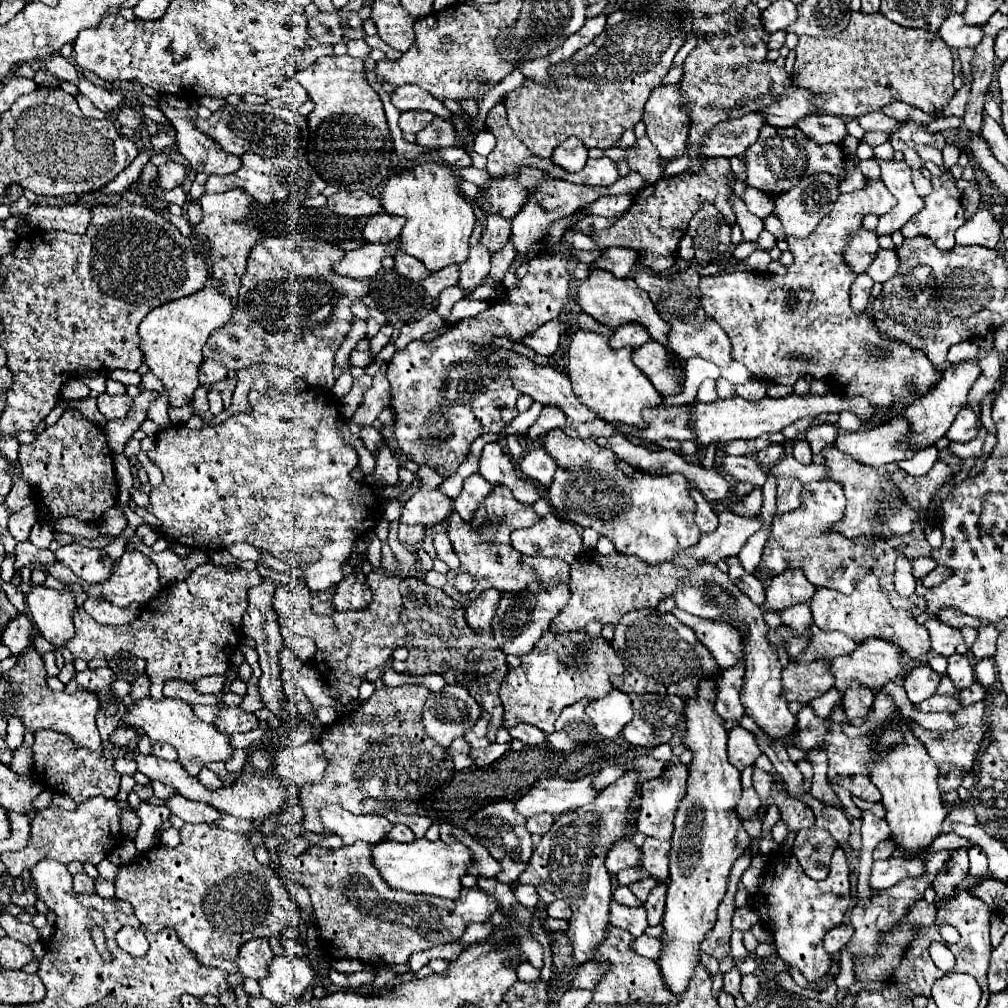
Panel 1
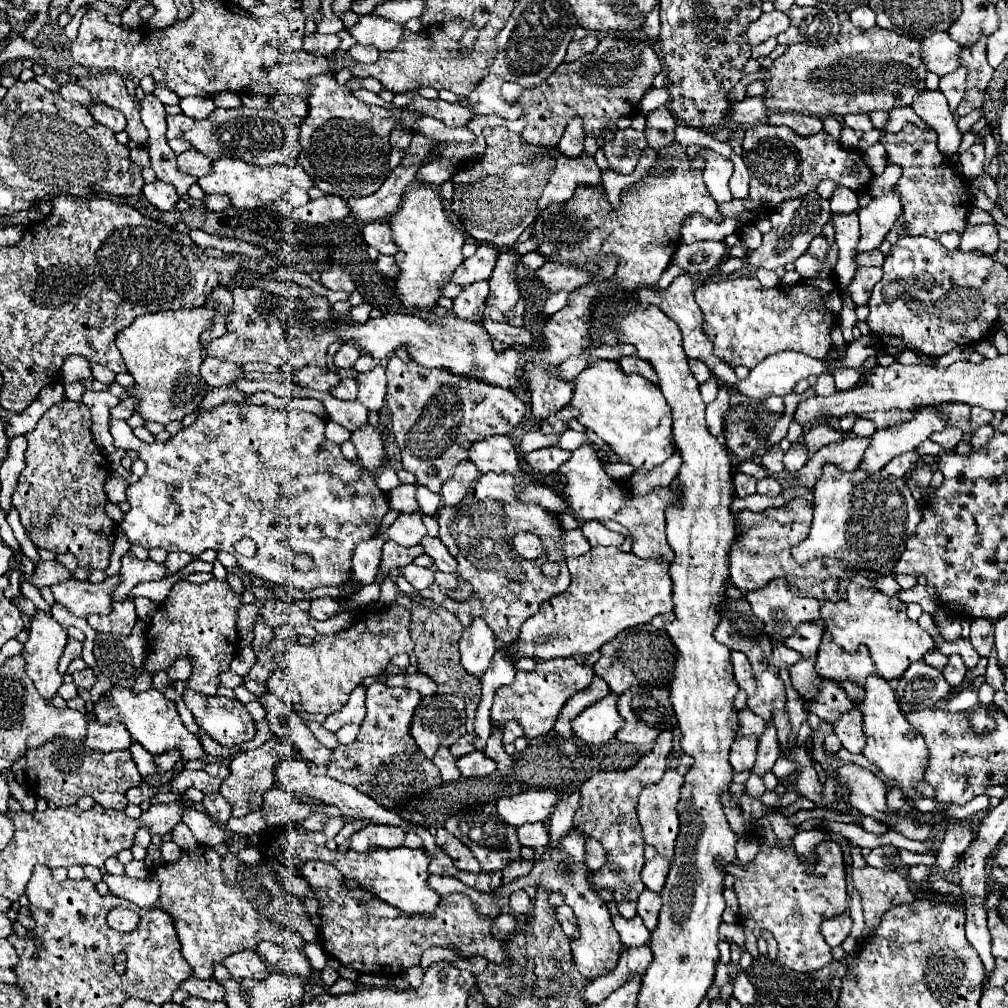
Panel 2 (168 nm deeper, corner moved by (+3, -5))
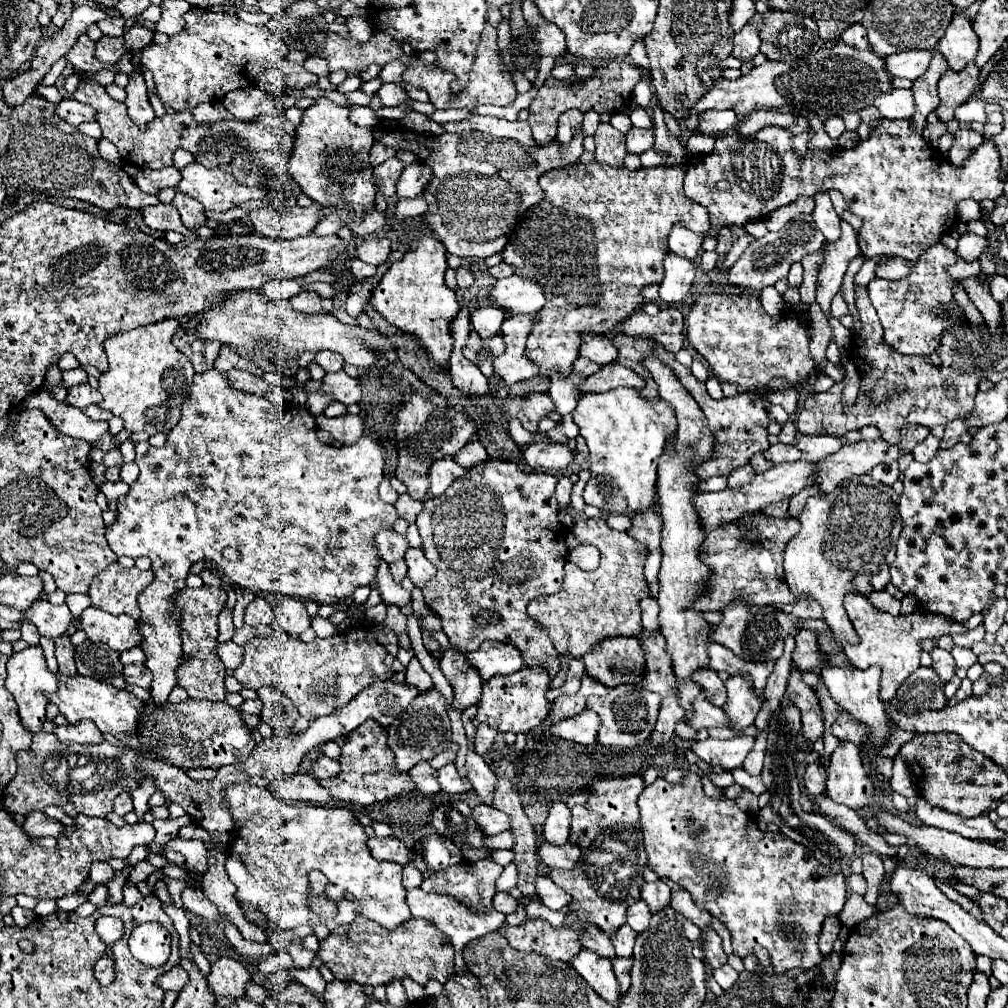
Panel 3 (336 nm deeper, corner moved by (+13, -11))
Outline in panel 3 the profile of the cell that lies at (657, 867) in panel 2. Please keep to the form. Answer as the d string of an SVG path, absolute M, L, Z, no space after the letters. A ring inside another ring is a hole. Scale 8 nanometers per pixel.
M663 880L643 882L643 886L641 886L641 898L651 908L651 912L659 912L659 910L663 910L669 904L671 890L669 890L669 886Z

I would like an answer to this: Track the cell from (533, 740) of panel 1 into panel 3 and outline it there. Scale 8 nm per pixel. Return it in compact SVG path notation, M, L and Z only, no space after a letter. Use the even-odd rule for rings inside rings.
M479 724L477 726L477 736L475 736L475 752L481 754L481 756L485 756L493 748L495 736L497 736L495 728L485 726L485 724Z

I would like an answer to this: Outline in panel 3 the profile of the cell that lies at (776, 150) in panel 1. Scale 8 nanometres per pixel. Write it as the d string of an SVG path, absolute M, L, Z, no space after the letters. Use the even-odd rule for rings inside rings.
M935 52L927 72L913 82L913 96L917 98L917 112L909 120L883 120L883 124L877 130L871 130L871 136L865 142L859 142L851 150L835 150L835 152L825 152L825 150L811 150L809 140L813 136L813 128L809 128L803 134L791 134L785 128L763 128L759 134L751 138L743 138L741 134L727 134L719 136L715 140L715 150L707 156L691 158L687 164L687 176L685 176L685 194L687 198L703 204L709 212L711 220L711 230L709 236L717 236L723 226L745 226L747 220L757 220L765 218L769 212L787 206L795 202L799 196L815 196L819 192L827 190L839 190L847 204L849 210L863 218L863 226L859 230L859 240L861 240L861 252L865 258L877 258L877 256L901 256L905 260L915 260L923 248L933 246L939 242L943 232L949 232L957 224L957 204L961 200L997 200L1003 196L1003 174L1001 174L1001 158L997 144L993 140L985 140L977 152L965 162L965 166L953 166L949 164L943 154L939 156L937 150L929 146L929 142L923 138L923 128L927 124L927 114L939 106L939 96L937 96L937 80L941 74L947 70L945 58ZM719 180L729 180L731 190L729 196L721 196L721 192L715 188Z

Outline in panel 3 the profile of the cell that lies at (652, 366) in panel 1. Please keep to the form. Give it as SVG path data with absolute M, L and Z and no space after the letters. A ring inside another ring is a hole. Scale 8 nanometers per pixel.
M613 362L613 364L603 366L593 376L585 378L581 382L579 390L581 392L609 392L619 386L631 386L631 388L641 390L645 386L645 380L639 374L635 374L631 368L625 368L625 366L619 366L617 362Z

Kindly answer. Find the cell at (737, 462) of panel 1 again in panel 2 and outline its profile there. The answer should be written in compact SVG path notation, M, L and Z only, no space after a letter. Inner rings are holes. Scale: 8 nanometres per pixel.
M767 476L767 478L757 482L757 492L765 494L765 496L779 496L781 494L781 484L773 476Z

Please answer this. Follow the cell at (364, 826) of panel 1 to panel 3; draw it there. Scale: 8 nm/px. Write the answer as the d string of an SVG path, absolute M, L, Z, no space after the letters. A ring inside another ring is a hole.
M369 838L369 850L377 860L389 860L389 862L399 862L399 864L407 864L409 860L409 848L397 840L397 838Z

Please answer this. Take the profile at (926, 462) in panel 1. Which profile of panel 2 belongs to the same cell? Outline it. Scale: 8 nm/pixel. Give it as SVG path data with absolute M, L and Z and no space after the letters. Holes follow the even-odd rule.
M905 452L905 454L901 454L901 456L895 456L887 466L885 466L885 470L896 478L903 478L905 476L905 472L911 468L911 464L915 464L915 462L919 462L919 456L917 456L917 452Z

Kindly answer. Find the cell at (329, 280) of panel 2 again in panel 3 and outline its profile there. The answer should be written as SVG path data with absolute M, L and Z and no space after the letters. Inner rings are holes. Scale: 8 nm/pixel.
M301 292L301 294L293 296L289 302L295 310L301 310L305 314L317 314L317 312L321 312L323 298L317 292Z

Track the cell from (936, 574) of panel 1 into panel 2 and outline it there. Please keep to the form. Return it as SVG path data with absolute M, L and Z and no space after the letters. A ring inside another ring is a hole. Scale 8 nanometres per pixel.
M915 586L915 588L911 588L911 590L901 590L901 592L897 592L897 598L901 600L901 602L915 602L915 604L919 604L925 612L929 612L929 614L935 614L935 610L937 610L937 594L933 592L933 588L929 588L929 586Z

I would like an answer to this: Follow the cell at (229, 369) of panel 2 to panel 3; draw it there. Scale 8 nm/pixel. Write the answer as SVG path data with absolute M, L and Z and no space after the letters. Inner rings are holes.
M229 370L225 372L227 380L231 382L231 388L239 390L239 392L247 392L247 394L265 394L269 392L269 384L265 380L261 380L259 376L253 376L245 370Z

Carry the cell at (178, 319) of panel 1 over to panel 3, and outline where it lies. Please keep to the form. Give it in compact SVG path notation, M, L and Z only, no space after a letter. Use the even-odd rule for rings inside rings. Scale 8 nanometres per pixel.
M167 318L155 324L139 326L127 332L119 332L103 342L109 370L99 376L99 392L103 396L101 408L111 410L125 420L129 432L171 432L179 422L181 406L191 392L195 370L191 362L171 344L171 338L179 330L179 320Z

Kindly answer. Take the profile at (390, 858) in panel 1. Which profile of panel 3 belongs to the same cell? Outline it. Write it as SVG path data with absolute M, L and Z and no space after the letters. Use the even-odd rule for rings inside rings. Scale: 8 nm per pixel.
M233 784L225 788L225 802L235 818L235 826L231 830L231 836L237 836L231 840L227 850L227 876L237 886L237 900L247 902L255 910L259 910L267 922L271 922L275 928L281 926L281 908L283 904L291 904L293 898L307 894L307 874L313 868L319 868L327 878L327 896L337 906L337 916L325 922L329 928L335 924L345 924L353 920L353 912L371 918L379 922L381 926L393 930L405 920L411 918L411 912L407 910L405 902L405 888L401 884L401 864L395 862L379 862L369 854L367 848L367 836L363 832L363 826L357 822L355 814L345 808L329 808L329 806L317 806L317 804L289 804L281 802L271 794L267 788L251 786L251 784Z

